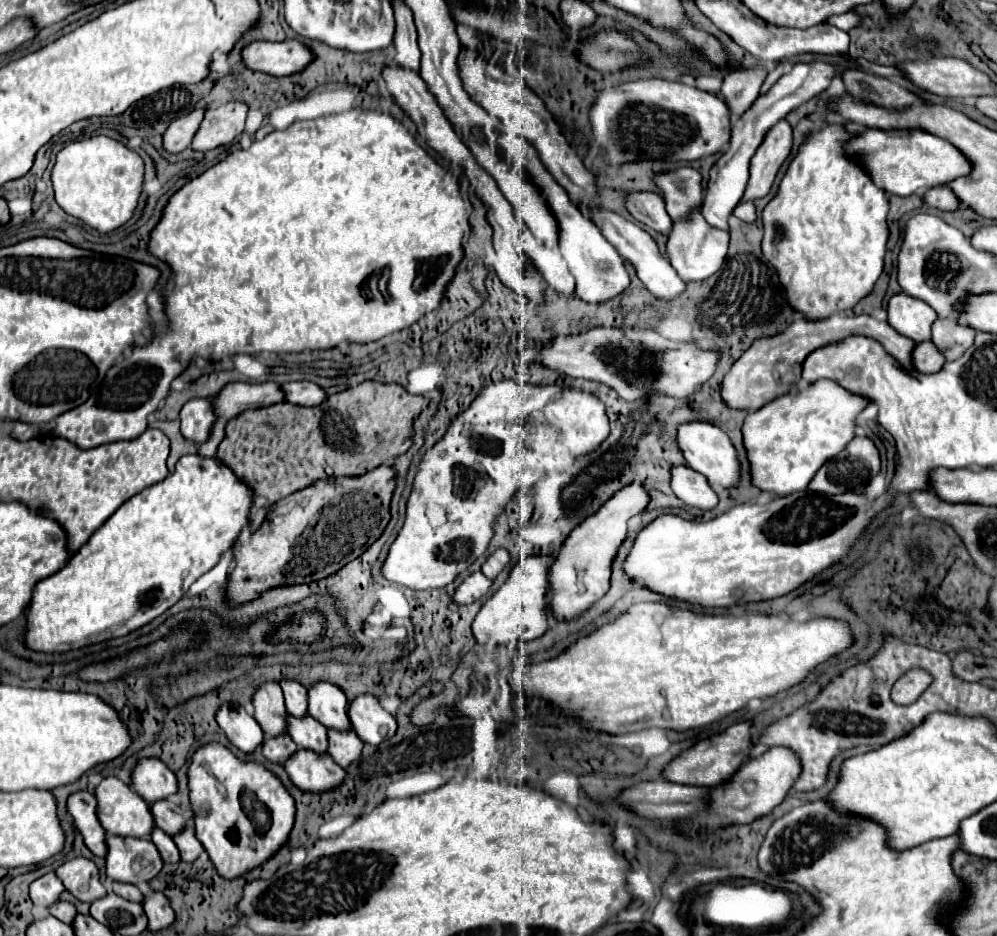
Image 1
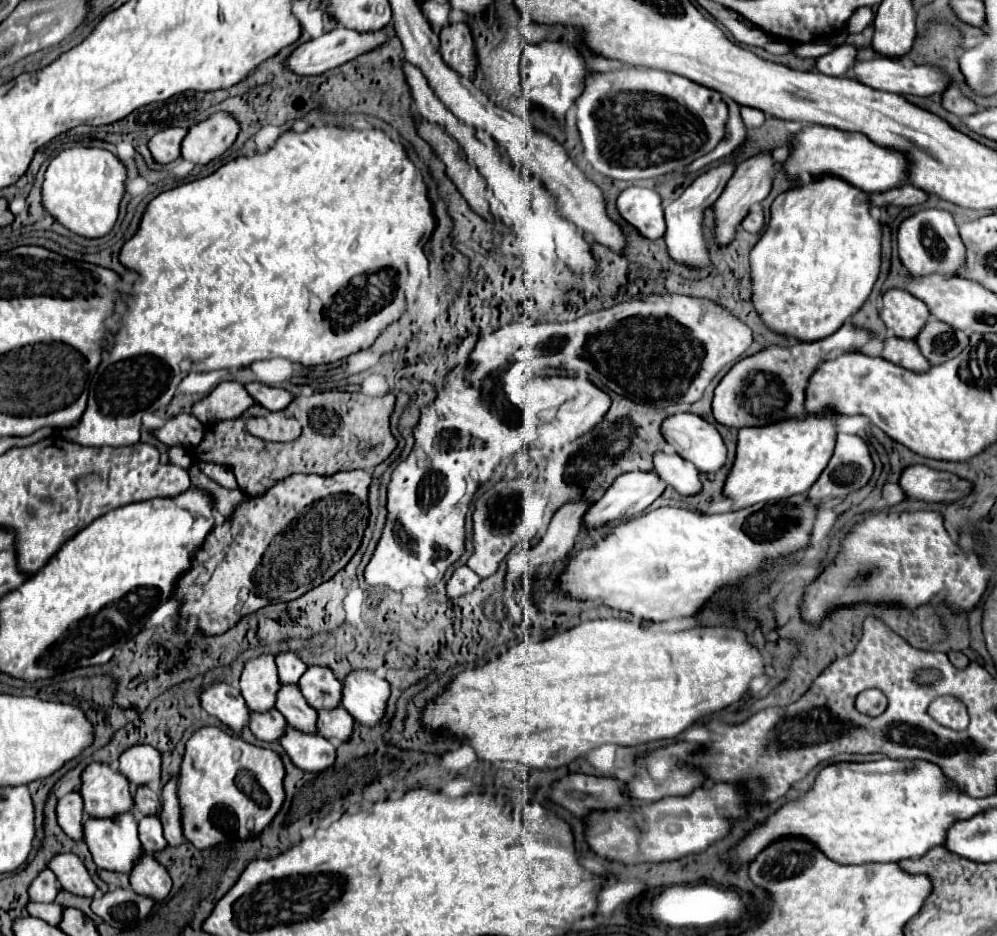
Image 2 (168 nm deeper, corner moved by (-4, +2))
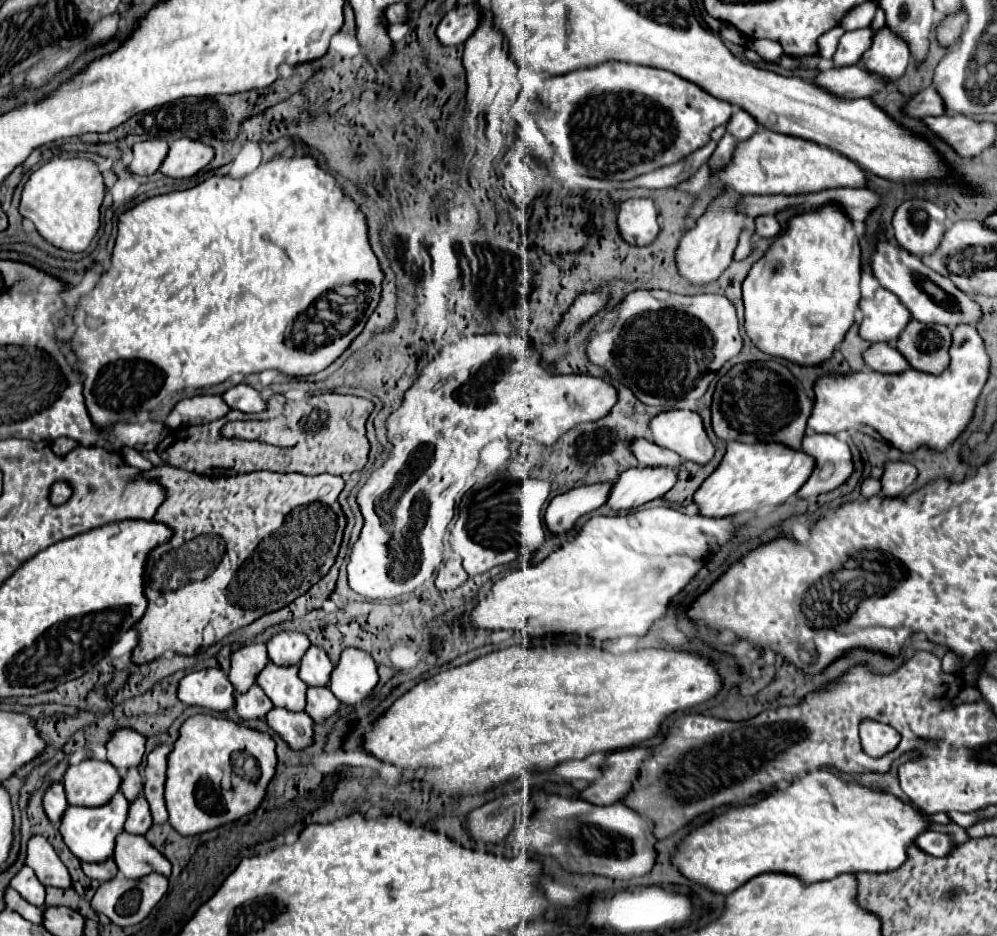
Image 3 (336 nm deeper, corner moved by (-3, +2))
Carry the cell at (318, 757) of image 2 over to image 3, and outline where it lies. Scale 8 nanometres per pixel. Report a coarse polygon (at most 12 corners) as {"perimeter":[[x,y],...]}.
{"perimeter":[[273,708],[265,720],[289,744],[313,744],[313,720],[305,712]]}

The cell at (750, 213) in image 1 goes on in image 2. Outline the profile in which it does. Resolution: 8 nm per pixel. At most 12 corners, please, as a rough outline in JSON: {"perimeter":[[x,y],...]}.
{"perimeter":[[750,212],[742,228],[752,234],[762,232],[764,212]]}

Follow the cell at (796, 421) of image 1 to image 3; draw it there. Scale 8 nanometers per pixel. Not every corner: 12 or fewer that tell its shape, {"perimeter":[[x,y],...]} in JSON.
{"perimeter":[[727,444],[695,492],[713,518],[783,504],[815,460],[783,444]]}

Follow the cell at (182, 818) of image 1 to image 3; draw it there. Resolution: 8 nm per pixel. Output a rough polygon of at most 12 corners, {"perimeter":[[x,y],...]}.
{"perimeter":[[139,770],[123,774],[121,792],[131,802],[141,794]]}

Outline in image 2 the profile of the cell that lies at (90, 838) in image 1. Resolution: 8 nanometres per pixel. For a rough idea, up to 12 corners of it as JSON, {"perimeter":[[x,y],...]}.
{"perimeter":[[62,796],[56,818],[62,832],[82,840],[82,796]]}

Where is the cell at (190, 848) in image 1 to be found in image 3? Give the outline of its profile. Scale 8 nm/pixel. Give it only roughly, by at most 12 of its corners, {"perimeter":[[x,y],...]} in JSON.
{"perimeter":[[169,746],[147,756],[143,794],[153,824],[167,822],[163,788],[167,780]]}

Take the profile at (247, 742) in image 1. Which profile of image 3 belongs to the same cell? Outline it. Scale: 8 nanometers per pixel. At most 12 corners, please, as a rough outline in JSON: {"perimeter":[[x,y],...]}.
{"perimeter":[[219,668],[187,674],[179,700],[227,712],[235,688]]}

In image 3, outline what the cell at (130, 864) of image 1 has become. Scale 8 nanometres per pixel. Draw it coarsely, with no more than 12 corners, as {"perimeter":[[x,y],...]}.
{"perimeter":[[129,802],[69,806],[59,832],[81,862],[113,858]]}

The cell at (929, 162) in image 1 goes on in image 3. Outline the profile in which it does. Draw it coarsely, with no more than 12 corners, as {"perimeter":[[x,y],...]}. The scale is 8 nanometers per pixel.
{"perimeter":[[765,130],[717,176],[737,194],[867,188],[817,142]]}

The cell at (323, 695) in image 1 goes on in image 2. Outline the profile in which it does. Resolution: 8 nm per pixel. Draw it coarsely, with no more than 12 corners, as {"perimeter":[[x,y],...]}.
{"perimeter":[[308,666],[298,682],[316,710],[336,708],[342,684],[330,668]]}

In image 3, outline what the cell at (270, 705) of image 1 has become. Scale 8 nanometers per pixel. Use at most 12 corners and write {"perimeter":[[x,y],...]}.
{"perimeter":[[265,644],[233,652],[229,680],[237,692],[255,686],[269,664]]}

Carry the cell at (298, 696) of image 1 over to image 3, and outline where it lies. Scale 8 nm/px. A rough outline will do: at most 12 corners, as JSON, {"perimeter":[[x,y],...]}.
{"perimeter":[[301,632],[267,642],[275,666],[299,666],[311,642]]}

